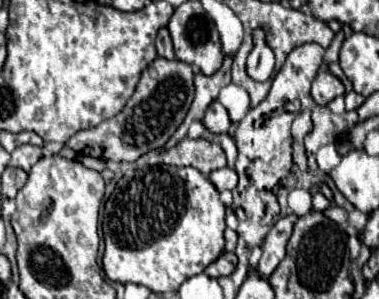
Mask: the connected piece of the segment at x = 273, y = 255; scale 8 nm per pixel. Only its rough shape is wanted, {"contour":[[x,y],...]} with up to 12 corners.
{"contour":[[297,215],[273,225],[257,271],[265,279],[285,257]]}

